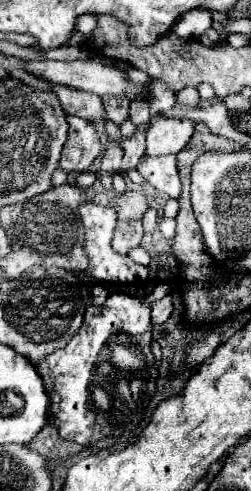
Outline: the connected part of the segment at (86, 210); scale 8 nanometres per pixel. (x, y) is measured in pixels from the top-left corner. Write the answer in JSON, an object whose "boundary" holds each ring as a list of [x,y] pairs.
{"boundary":[[[87,202],[87,204],[83,204],[83,208],[79,208],[79,216],[81,216],[81,222],[85,226],[85,252],[89,256],[87,272],[95,280],[109,282],[109,284],[135,284],[135,282],[147,278],[147,266],[135,264],[129,256],[115,254],[113,248],[111,248],[111,232],[113,232],[115,222],[117,222],[117,216],[115,216],[113,208],[97,206],[93,202]]]}

